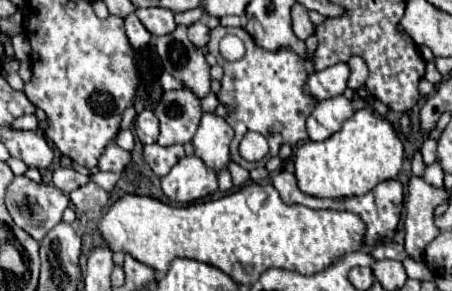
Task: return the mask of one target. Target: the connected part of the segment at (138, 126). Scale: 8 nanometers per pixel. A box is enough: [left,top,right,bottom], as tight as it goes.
[135,110,159,144]

